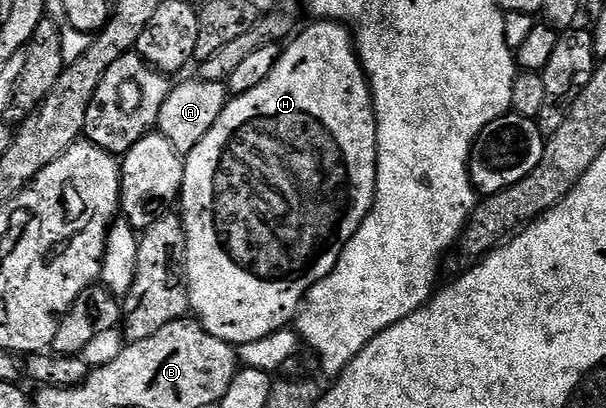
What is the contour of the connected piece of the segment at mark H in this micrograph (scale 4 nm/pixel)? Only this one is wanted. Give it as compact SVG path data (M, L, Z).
M317 20L316 25L309 27L305 33L297 32L283 46L278 63L274 63L274 71L270 71L270 75L266 75L266 80L258 83L258 87L254 87L254 91L246 91L242 95L232 97L227 107L222 111L222 115L218 115L218 123L214 123L214 127L210 127L210 131L206 131L206 139L202 139L202 143L198 143L198 147L194 147L194 151L190 151L184 157L184 182L180 188L179 208L184 208L182 212L182 220L184 230L186 231L186 251L188 259L186 268L188 270L188 300L190 302L191 312L194 314L195 320L199 321L202 328L210 331L210 335L214 335L218 339L222 339L226 344L233 347L239 347L246 343L254 343L258 339L266 339L266 335L276 333L279 329L291 326L295 322L303 304L304 296L311 291L326 275L330 275L334 268L331 260L324 261L324 256L329 259L339 257L340 250L346 247L348 240L358 231L358 227L363 223L365 217L372 210L372 198L374 196L374 186L376 184L376 113L372 110L372 87L368 83L368 76L364 74L364 66L360 64L360 56L356 53L354 37L345 26L335 21Z

